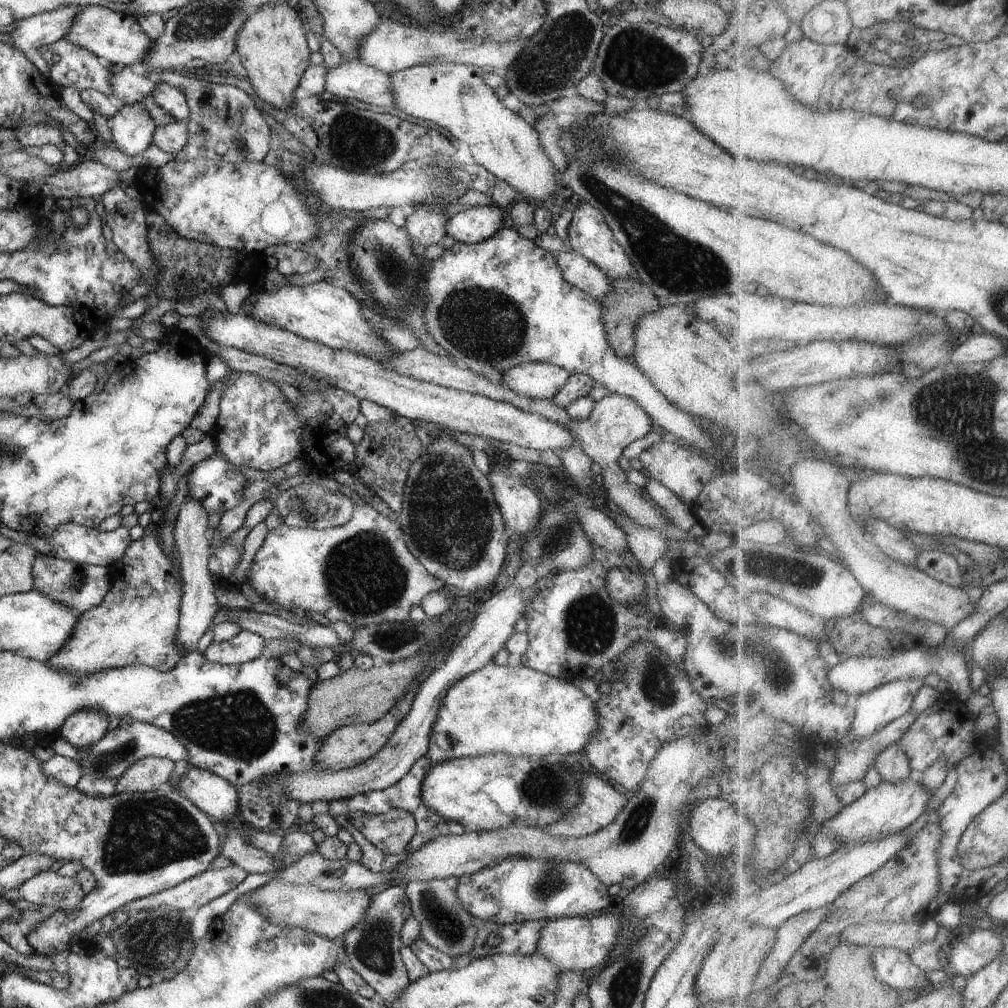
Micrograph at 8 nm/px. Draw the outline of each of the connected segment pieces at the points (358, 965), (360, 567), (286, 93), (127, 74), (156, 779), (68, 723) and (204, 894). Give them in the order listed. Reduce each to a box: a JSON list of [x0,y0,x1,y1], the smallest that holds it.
[[341,884,411,1003],[246,485,445,628],[235,2,311,110],[111,67,156,105],[115,757,174,794],[61,707,109,749],[124,864,248,913]]

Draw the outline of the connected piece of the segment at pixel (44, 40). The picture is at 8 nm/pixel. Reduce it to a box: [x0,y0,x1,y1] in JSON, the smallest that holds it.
[5,5,83,78]

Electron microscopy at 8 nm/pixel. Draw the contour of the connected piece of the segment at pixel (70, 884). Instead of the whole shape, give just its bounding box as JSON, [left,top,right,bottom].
[18,870,85,912]

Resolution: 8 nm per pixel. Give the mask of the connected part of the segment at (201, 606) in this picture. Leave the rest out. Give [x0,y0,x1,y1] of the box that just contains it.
[173,496,217,655]

